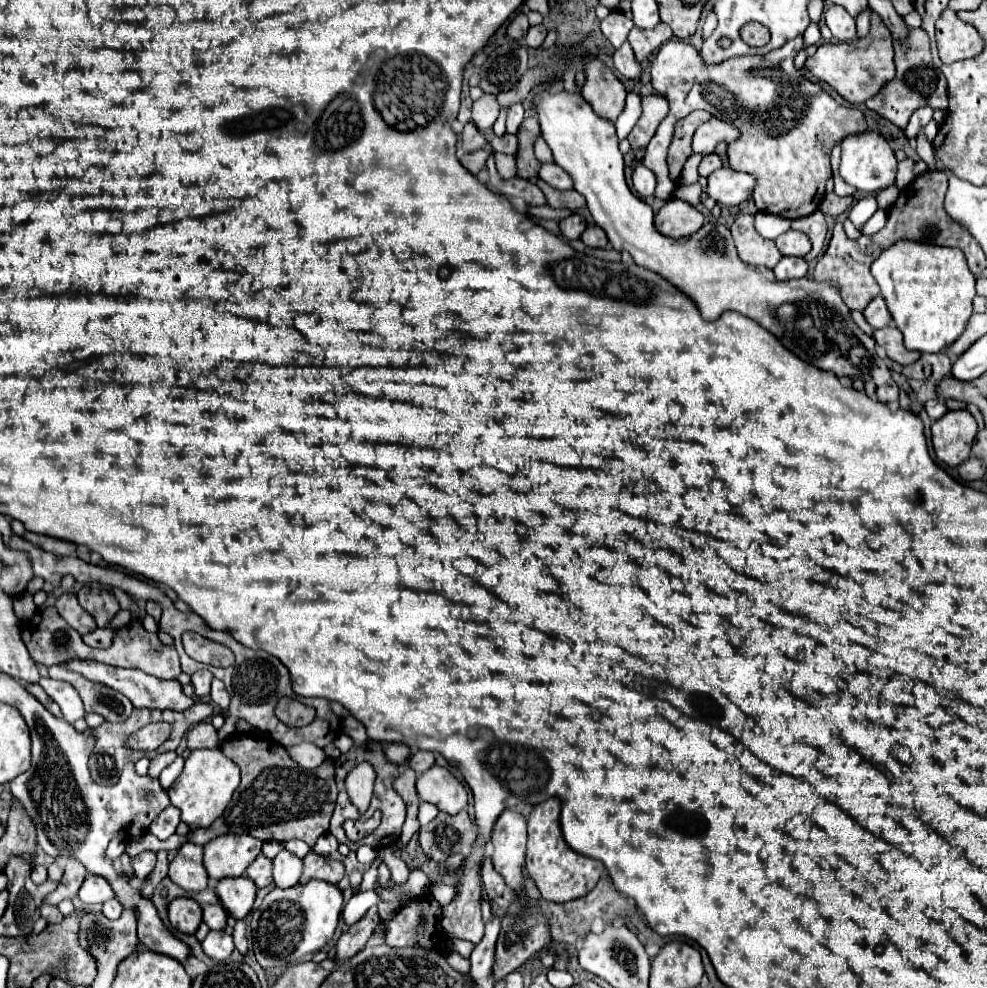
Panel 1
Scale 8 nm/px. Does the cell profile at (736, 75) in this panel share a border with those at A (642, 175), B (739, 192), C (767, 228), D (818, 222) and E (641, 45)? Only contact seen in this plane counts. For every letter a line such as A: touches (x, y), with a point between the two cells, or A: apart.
A: touches (653, 173)
B: touches (744, 171)
C: touches (775, 214)
D: touches (804, 216)
E: touches (661, 46)

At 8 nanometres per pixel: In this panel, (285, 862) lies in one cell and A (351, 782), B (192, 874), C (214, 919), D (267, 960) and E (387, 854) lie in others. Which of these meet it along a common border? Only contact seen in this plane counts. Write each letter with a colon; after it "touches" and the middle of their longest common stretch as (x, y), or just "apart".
A: apart
B: apart
C: apart
D: touches (285, 888)
E: apart

